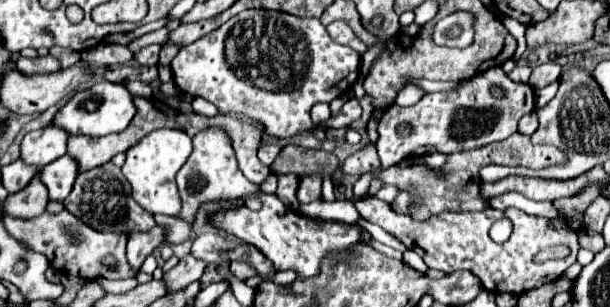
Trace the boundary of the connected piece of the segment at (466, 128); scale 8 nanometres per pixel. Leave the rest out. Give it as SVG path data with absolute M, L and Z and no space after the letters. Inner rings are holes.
M500 66L493 67L476 76L461 81L453 91L439 91L427 93L417 105L413 107L387 107L381 121L379 121L379 141L377 153L383 167L391 167L403 159L415 155L427 155L433 151L439 153L457 153L457 151L471 151L483 145L503 141L517 131L517 123L523 115L535 109L535 91L525 83L513 82ZM494 85L505 92L503 99L495 99L491 95ZM397 123L411 123L413 133L409 137L399 137L395 127Z

